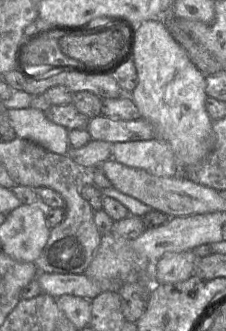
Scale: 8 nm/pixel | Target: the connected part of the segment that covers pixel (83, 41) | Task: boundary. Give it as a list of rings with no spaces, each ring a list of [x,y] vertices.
[[[125,25],[90,35],[66,35],[60,40],[60,49],[78,61],[70,67],[83,66],[100,70],[116,62],[129,47],[129,30]]]

